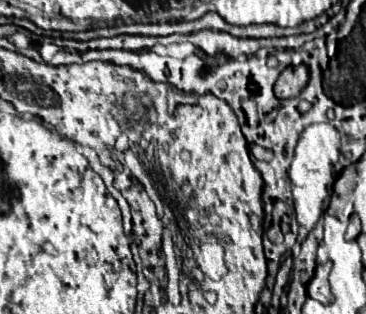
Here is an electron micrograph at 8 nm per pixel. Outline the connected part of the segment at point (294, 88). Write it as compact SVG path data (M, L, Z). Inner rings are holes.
M304 64L300 66L288 66L274 84L274 94L280 100L294 98L302 92L302 88L308 84L308 68Z

